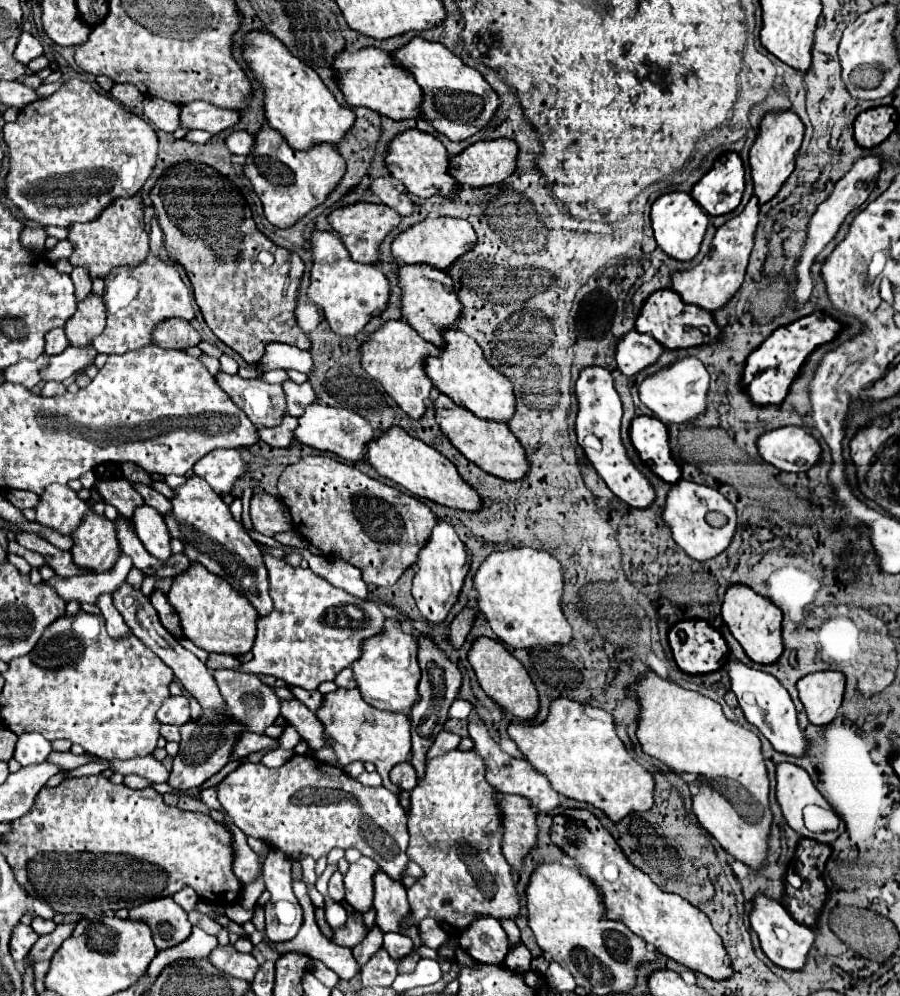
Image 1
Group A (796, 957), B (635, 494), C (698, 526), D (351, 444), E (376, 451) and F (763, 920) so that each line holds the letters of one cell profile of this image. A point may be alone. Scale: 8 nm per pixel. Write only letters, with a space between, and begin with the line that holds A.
A F
B
C
D
E

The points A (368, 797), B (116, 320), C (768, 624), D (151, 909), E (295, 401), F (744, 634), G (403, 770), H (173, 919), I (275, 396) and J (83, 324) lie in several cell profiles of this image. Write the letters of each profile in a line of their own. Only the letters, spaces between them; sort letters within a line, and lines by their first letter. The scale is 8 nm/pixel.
A
B
C F
D H
E
G
I
J

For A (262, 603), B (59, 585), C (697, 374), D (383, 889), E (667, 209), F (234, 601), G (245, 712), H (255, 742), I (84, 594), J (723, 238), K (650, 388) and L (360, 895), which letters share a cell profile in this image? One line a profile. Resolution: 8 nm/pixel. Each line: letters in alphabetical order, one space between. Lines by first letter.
A
B I
C K
D
E
F
G
H
J
L

